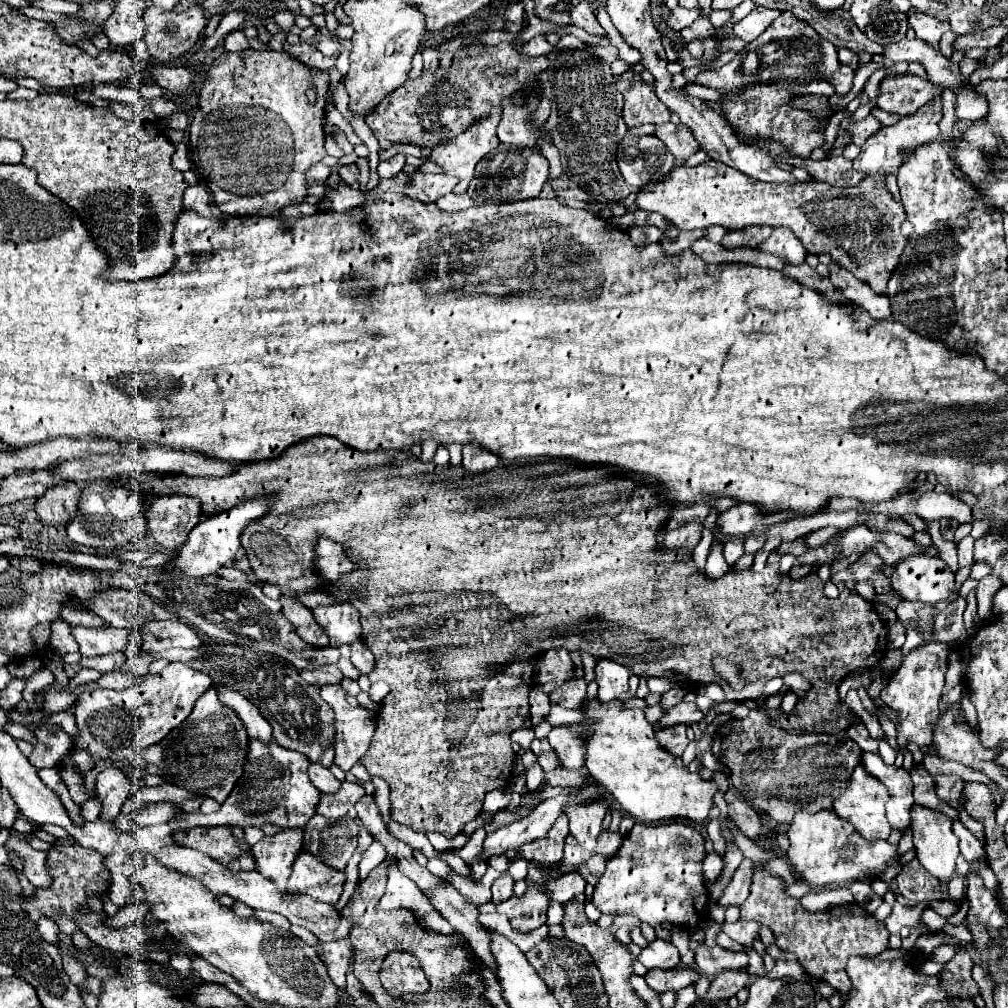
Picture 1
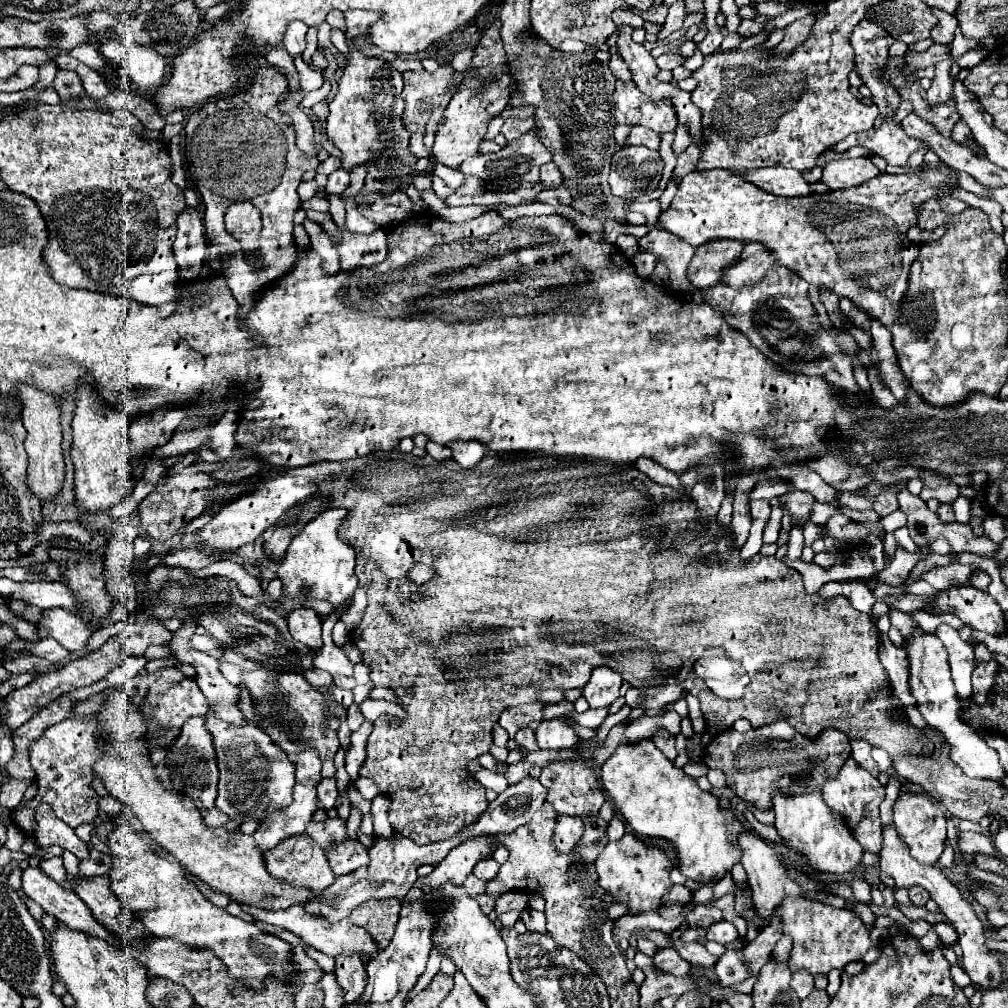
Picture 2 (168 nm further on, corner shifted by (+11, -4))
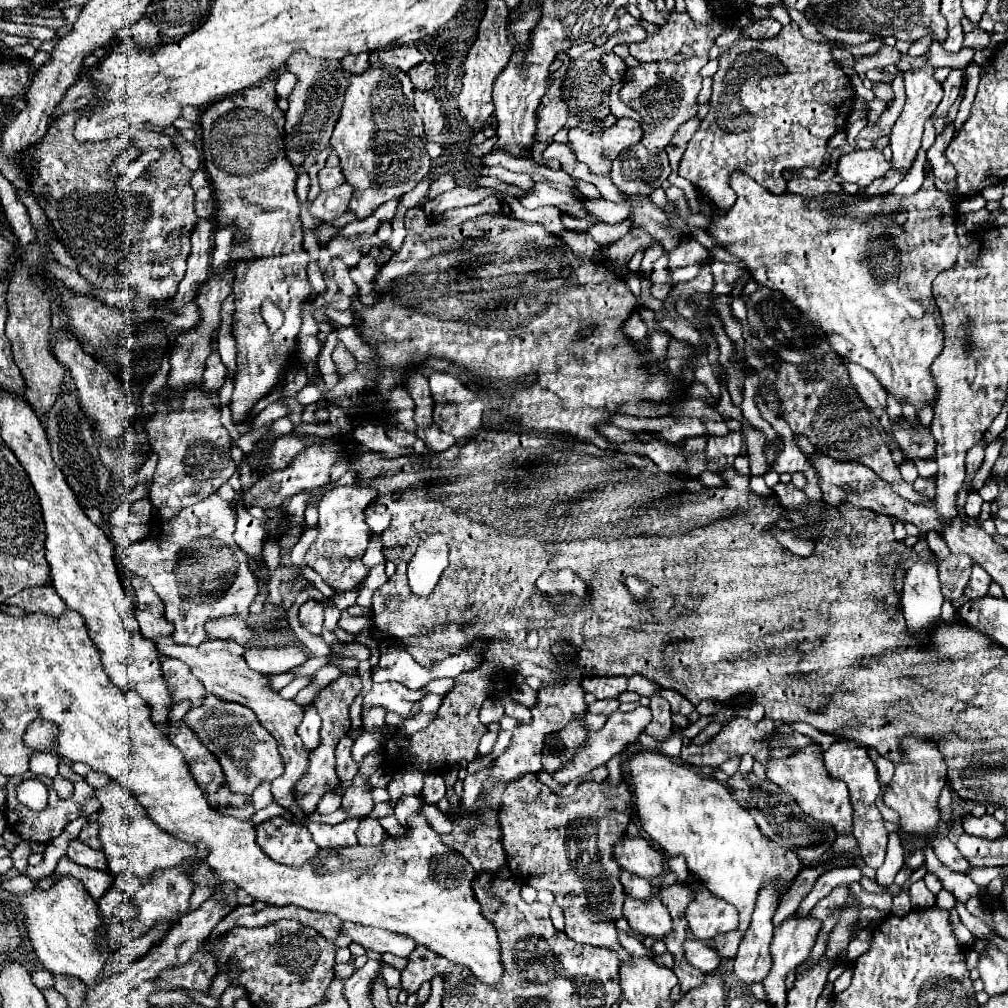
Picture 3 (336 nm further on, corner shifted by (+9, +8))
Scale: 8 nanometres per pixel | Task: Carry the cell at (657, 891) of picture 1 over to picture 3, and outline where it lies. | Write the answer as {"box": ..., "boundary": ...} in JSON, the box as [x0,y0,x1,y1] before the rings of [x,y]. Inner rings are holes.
{"box":[615,837,663,881],"boundary":[[[643,837],[621,839],[615,845],[615,859],[619,867],[653,881],[663,875],[663,855],[655,851]]]}

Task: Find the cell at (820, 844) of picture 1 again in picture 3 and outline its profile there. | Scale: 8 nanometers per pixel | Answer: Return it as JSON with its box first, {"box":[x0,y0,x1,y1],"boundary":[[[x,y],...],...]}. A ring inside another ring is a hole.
{"box":[765,743,853,835],"boundary":[[[809,743],[805,749],[789,755],[787,759],[771,759],[765,767],[767,771],[767,779],[771,779],[773,783],[781,785],[787,793],[791,793],[799,807],[805,811],[805,815],[819,819],[823,823],[831,823],[837,831],[837,835],[851,835],[853,829],[853,809],[849,803],[849,793],[847,793],[847,785],[843,781],[833,779],[823,763],[823,749],[817,743]]]}

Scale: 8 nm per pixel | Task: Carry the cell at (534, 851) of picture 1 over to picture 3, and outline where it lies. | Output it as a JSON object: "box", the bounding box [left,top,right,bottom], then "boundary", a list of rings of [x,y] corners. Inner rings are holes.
{"box":[499,775,633,959],"boundary":[[[525,775],[517,779],[517,783],[511,783],[503,793],[499,809],[507,867],[513,877],[555,895],[555,903],[565,915],[567,937],[577,943],[607,947],[615,951],[619,959],[627,959],[629,953],[619,945],[615,929],[625,893],[619,881],[619,865],[615,863],[613,847],[627,833],[633,809],[631,787],[627,787],[625,781],[611,785],[607,781],[597,783],[587,779],[577,785],[571,797],[557,797],[547,785],[537,781],[535,775]]]}

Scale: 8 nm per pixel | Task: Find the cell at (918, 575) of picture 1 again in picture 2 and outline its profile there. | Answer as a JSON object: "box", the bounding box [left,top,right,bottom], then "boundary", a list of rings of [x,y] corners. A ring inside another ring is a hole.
{"box":[929,585,1005,635],"boundary":[[[957,585],[945,591],[939,591],[929,599],[931,611],[937,613],[955,613],[965,625],[975,631],[989,635],[1005,633],[1003,611],[987,591],[979,591],[971,585]]]}

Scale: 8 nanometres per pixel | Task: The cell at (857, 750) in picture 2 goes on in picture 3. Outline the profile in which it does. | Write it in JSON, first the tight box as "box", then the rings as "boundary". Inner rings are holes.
{"box":[869,749,893,785],"boundary":[[[869,749],[869,755],[871,755],[871,759],[873,759],[873,763],[877,765],[877,773],[879,773],[879,783],[881,785],[885,785],[885,783],[889,783],[891,781],[891,775],[893,775],[893,763],[889,761],[889,759],[885,759],[885,757],[881,757],[877,751],[873,751],[873,749]]]}

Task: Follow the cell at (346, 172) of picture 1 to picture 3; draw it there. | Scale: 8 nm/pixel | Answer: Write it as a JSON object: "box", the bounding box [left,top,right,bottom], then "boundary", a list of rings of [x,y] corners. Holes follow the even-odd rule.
{"box":[319,167,345,191],"boundary":[[[323,167],[323,169],[319,171],[319,185],[321,185],[321,191],[331,191],[331,189],[343,185],[343,183],[345,183],[345,181],[343,181],[343,173],[341,173],[339,167],[333,167],[333,169]]]}

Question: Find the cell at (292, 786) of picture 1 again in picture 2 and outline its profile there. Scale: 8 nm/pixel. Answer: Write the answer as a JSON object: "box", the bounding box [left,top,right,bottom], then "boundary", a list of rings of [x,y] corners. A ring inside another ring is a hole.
{"box":[207,717,295,823],"boundary":[[[207,717],[207,729],[215,737],[217,765],[219,765],[219,795],[217,809],[229,815],[231,821],[243,823],[247,819],[261,821],[269,819],[277,811],[285,811],[289,803],[293,803],[293,783],[295,783],[295,767],[293,761],[285,755],[285,751],[271,741],[259,727],[253,723],[245,723],[241,727],[225,723],[217,717]]]}

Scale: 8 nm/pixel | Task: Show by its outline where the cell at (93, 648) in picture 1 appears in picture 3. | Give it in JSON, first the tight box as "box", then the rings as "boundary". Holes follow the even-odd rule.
{"box":[5,587,67,617],"boundary":[[[35,587],[27,591],[19,591],[11,599],[5,601],[5,605],[17,605],[23,607],[27,613],[43,611],[51,617],[59,617],[67,607],[61,601],[61,597],[55,593],[53,587]]]}

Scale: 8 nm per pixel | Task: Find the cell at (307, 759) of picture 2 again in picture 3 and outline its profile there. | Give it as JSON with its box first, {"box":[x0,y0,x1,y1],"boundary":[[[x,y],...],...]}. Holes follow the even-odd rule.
{"box":[297,705,321,751],"boundary":[[[315,705],[305,707],[303,721],[297,727],[297,735],[301,737],[307,751],[313,751],[319,745],[319,727],[321,727],[321,717],[315,711]]]}

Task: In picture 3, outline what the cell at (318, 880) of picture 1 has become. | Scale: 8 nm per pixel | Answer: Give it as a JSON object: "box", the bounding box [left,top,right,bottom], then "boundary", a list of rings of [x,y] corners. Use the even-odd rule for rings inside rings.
{"box":[255,817,319,865],"boundary":[[[273,817],[255,825],[255,841],[275,863],[303,865],[319,851],[305,825],[289,823],[283,817]]]}

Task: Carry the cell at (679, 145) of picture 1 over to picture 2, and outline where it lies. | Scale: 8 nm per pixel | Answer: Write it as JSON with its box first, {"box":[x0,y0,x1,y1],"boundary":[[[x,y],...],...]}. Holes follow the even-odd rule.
{"box":[627,127,661,149],"boundary":[[[631,127],[631,133],[627,137],[627,145],[645,145],[647,149],[659,149],[661,135],[647,127]]]}

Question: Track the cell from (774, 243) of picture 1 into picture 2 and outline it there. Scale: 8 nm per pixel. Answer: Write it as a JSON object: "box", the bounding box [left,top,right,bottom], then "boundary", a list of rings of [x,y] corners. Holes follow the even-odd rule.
{"box":[723,243,777,289],"boundary":[[[747,243],[739,262],[725,272],[723,282],[734,289],[753,286],[763,279],[769,269],[777,266],[773,254],[761,243]]]}

